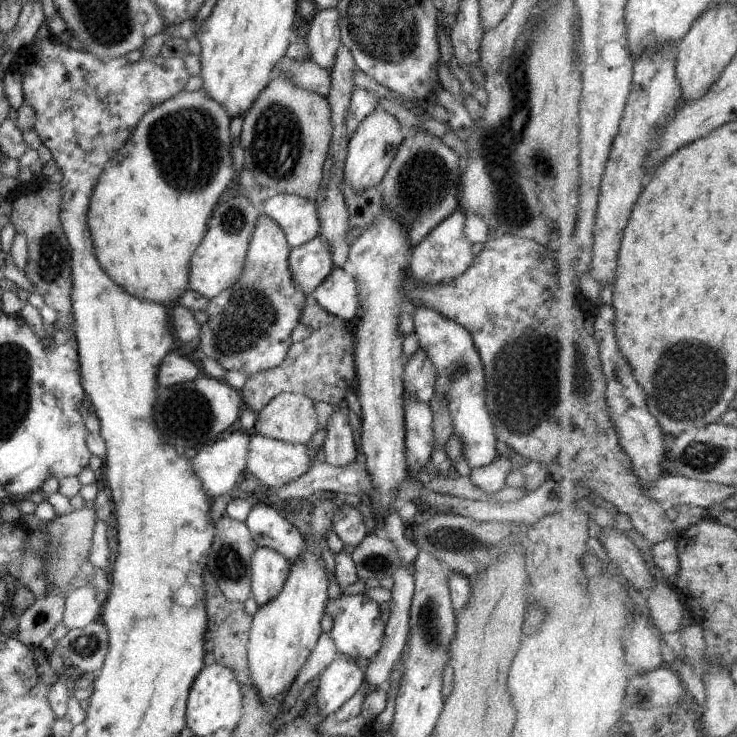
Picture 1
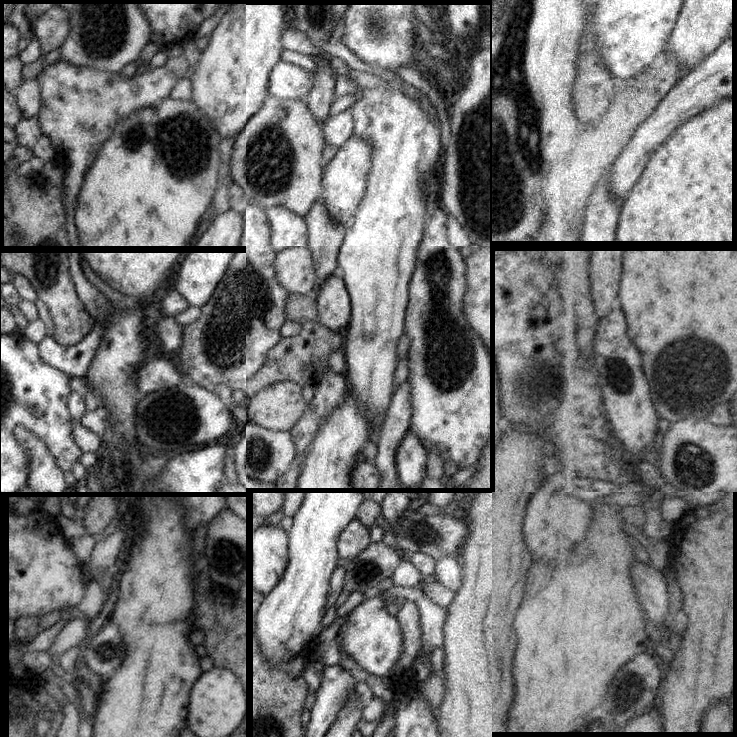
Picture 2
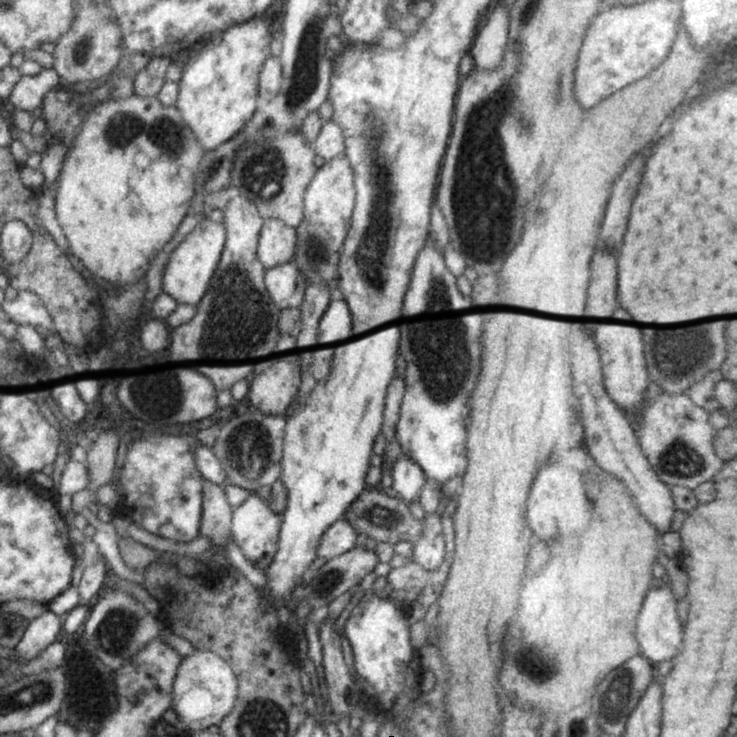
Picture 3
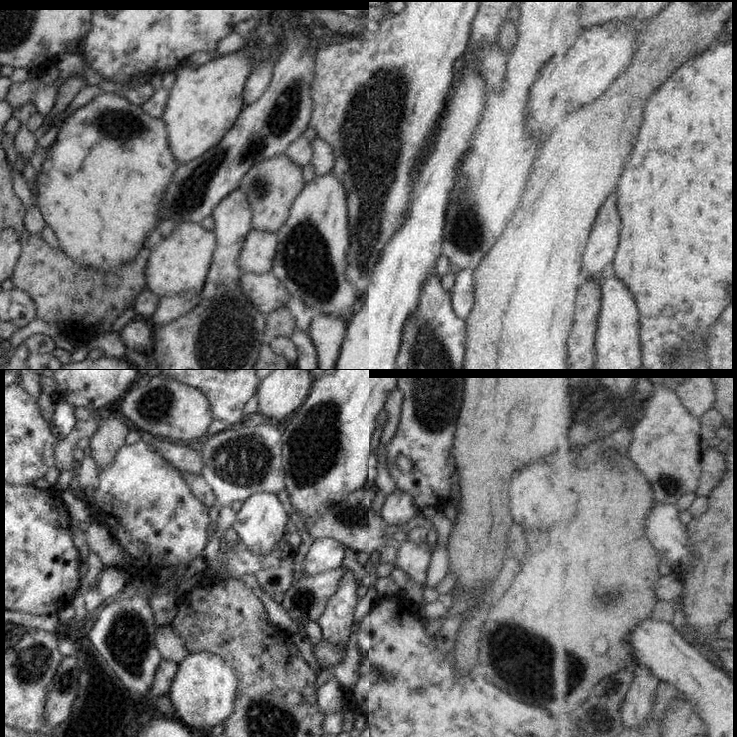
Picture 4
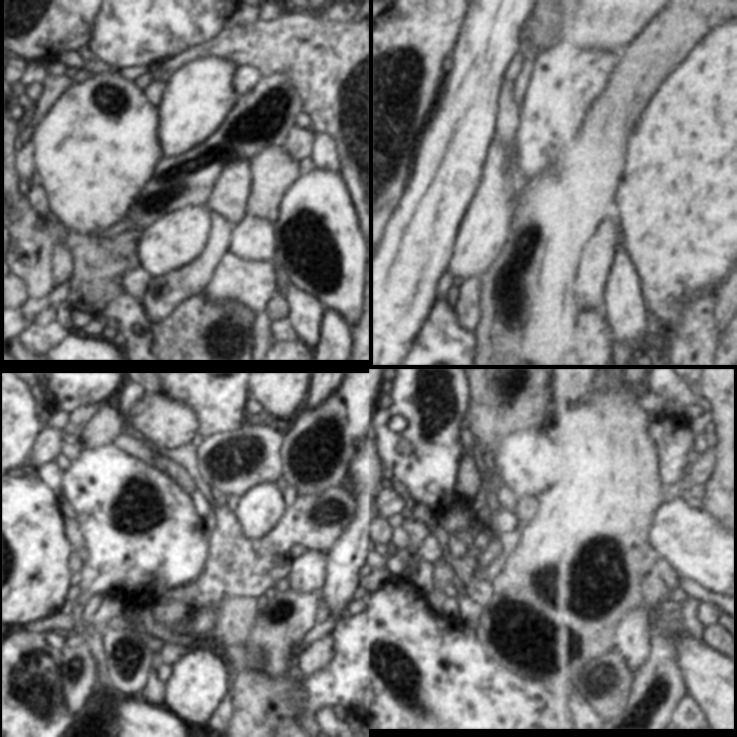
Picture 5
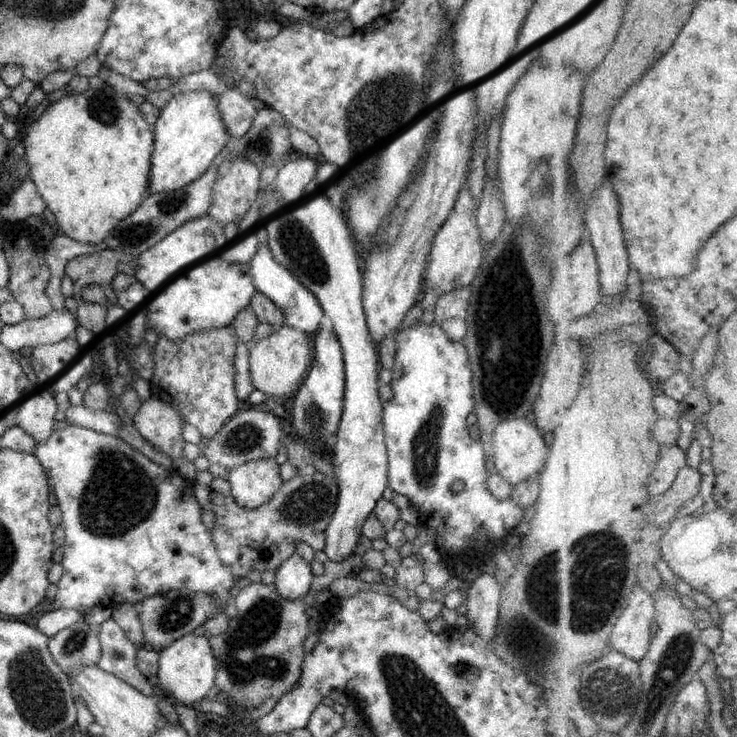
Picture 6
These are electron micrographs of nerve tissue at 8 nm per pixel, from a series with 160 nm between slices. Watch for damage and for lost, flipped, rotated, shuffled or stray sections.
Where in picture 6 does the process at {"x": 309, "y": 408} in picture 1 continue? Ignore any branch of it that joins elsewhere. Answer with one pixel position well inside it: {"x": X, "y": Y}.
{"x": 277, "y": 364}

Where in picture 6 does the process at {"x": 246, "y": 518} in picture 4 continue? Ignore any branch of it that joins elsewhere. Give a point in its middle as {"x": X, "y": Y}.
{"x": 251, "y": 484}

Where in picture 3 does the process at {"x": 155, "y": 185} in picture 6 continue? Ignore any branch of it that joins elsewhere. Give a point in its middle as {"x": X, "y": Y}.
{"x": 218, "y": 88}

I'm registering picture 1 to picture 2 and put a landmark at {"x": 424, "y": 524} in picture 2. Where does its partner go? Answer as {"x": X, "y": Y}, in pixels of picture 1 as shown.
{"x": 417, "y": 522}

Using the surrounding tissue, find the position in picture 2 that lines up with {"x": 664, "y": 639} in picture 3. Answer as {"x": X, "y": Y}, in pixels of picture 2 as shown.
{"x": 660, "y": 636}

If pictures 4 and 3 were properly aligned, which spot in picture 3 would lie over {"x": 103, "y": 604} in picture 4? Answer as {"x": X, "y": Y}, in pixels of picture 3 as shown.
{"x": 98, "y": 596}

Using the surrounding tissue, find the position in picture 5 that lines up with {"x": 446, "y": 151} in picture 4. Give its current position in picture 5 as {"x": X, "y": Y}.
{"x": 456, "y": 146}

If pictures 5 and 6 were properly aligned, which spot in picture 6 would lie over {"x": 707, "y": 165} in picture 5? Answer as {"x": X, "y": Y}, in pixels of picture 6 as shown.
{"x": 697, "y": 162}

